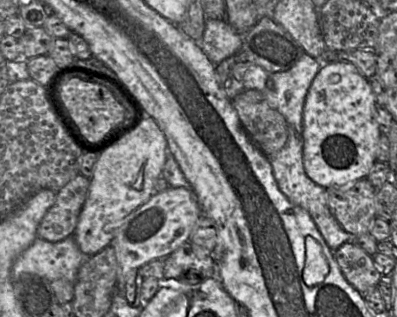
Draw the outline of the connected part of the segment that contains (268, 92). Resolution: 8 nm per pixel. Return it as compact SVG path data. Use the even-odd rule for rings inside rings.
M307 53L301 55L298 61L290 69L285 71L268 72L258 65L251 65L243 78L244 89L256 89L260 91L264 100L260 102L249 102L241 98L241 95L237 95L231 102L236 110L242 127L247 132L250 139L269 160L280 191L293 204L303 208L310 214L325 242L329 248L335 252L345 242L353 241L355 236L345 231L332 215L327 205L325 188L313 182L306 175L303 166L303 106L308 89L319 69L320 64L318 61Z

